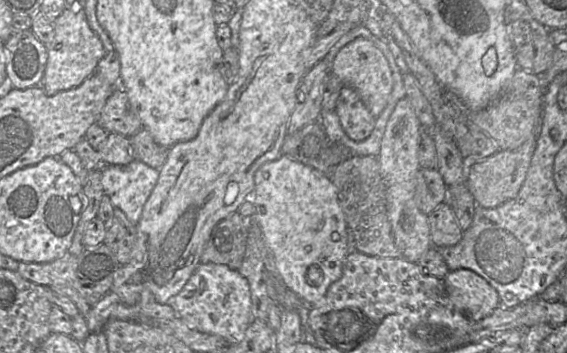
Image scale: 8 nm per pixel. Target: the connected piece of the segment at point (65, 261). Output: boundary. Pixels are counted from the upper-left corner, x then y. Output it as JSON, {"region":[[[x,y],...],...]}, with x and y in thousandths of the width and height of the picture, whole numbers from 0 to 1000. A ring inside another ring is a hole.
{"region":[[[116,714],[108,731],[86,745],[35,742],[28,768],[42,790],[125,847],[153,907],[162,870],[139,824],[136,739],[138,728]]]}

